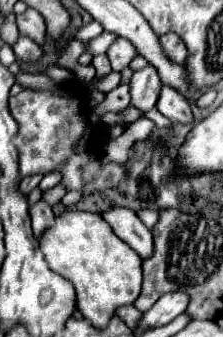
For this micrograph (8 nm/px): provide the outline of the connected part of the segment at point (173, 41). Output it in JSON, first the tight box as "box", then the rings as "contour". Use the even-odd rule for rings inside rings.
{"box":[159,32,187,64],"contour":[[[173,32],[159,36],[159,40],[161,46],[163,46],[163,52],[167,54],[167,58],[171,58],[177,64],[183,64],[183,60],[187,58],[187,48],[185,48],[183,40]]]}

